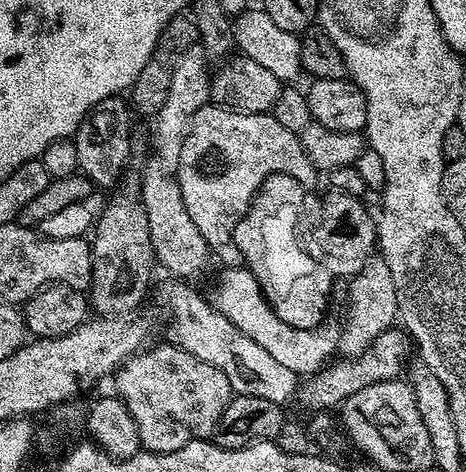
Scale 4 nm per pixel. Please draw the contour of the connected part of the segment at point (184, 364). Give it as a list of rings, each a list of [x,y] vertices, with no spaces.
[[[169,342],[135,352],[121,368],[117,369],[113,380],[118,387],[117,395],[128,406],[136,422],[142,448],[147,452],[180,450],[180,446],[193,440],[213,437],[214,428],[220,422],[224,410],[230,405],[232,399],[230,383],[224,373],[216,370],[216,366],[208,366],[208,362],[200,362],[200,358],[188,354],[183,348],[177,348],[175,344]]]

